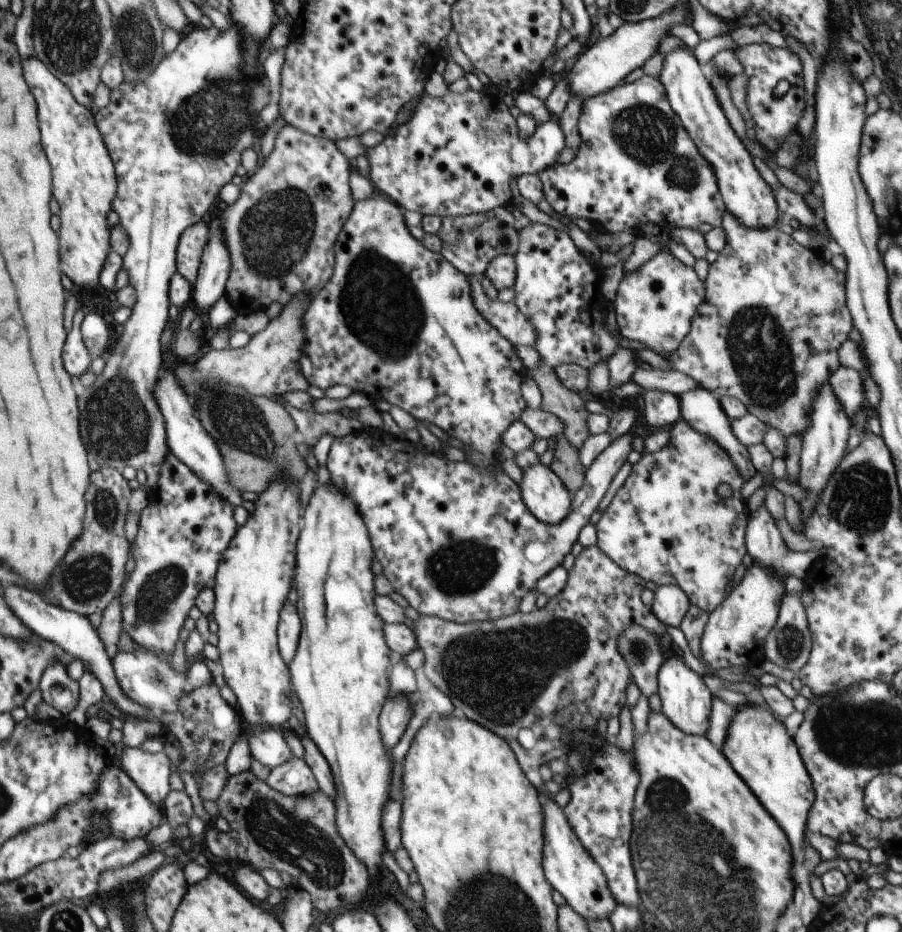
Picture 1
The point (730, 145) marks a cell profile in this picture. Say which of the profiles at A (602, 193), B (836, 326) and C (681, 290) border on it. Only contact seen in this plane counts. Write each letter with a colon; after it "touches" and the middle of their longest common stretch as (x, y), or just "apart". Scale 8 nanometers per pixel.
A: touches (693, 141)
B: touches (745, 224)
C: apart

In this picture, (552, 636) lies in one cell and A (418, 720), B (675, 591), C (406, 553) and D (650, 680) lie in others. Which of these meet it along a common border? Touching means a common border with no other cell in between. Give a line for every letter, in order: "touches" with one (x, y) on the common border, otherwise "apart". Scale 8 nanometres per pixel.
A: touches (439, 690)
B: touches (658, 617)
C: touches (466, 622)
D: touches (623, 656)

